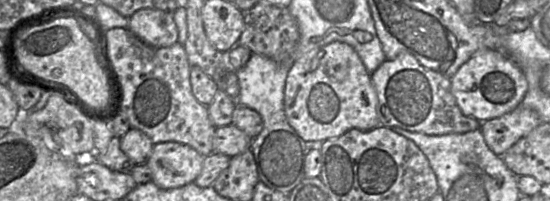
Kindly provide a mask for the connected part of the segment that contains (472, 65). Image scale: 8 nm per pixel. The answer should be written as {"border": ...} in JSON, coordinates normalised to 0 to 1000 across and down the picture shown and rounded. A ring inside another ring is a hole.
{"border":[[[875,244],[818,388],[820,458],[842,572],[873,607],[907,587],[933,552],[953,493],[960,408],[947,338],[918,264]]]}

